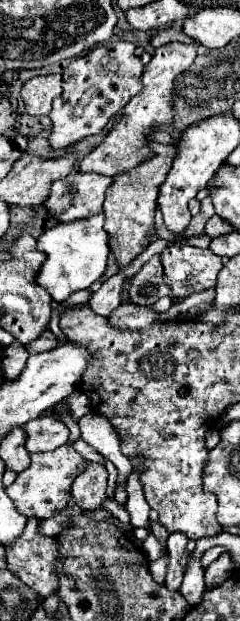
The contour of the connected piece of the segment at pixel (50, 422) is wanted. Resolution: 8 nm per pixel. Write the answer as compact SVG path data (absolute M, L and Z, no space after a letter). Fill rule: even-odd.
M41 415L39 419L25 423L23 431L27 435L25 445L27 445L29 453L53 451L53 449L61 447L63 443L67 443L67 439L69 439L69 429L55 415Z

